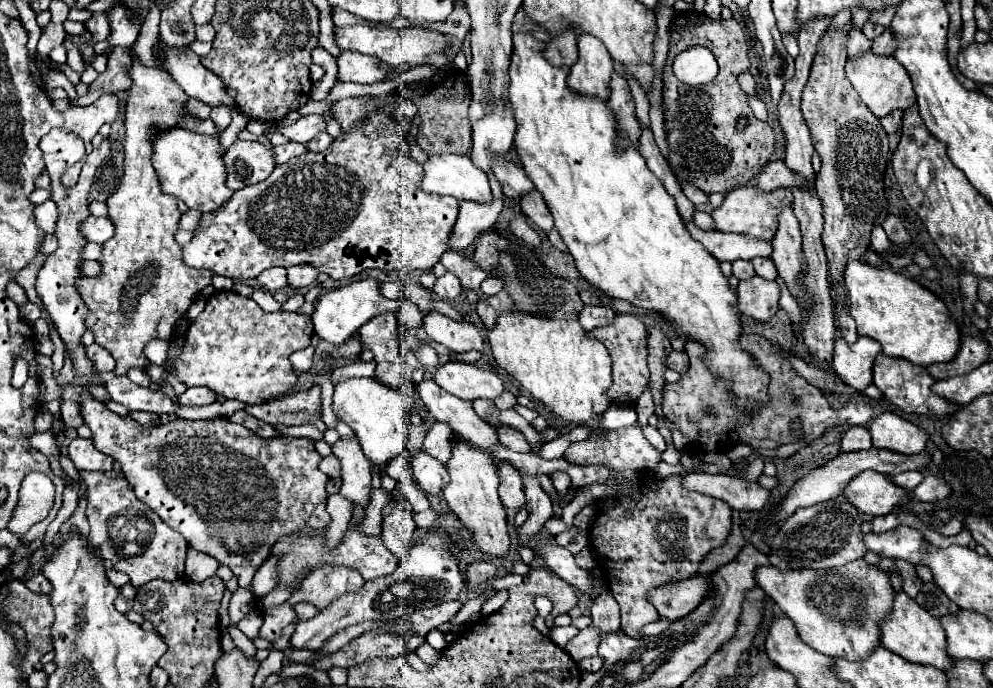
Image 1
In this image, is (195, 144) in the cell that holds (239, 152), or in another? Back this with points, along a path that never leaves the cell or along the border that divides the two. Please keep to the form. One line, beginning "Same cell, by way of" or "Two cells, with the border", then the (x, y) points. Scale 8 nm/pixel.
Two cells, with the border (223, 152), (223, 162), (226, 168), (227, 175), (226, 183), (228, 184), (228, 187), (230, 187), (230, 189), (233, 189), (235, 192)

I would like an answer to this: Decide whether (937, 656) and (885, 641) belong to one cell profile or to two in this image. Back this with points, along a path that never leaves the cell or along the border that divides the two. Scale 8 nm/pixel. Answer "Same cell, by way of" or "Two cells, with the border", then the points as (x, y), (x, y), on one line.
Same cell, by way of (911, 652)

